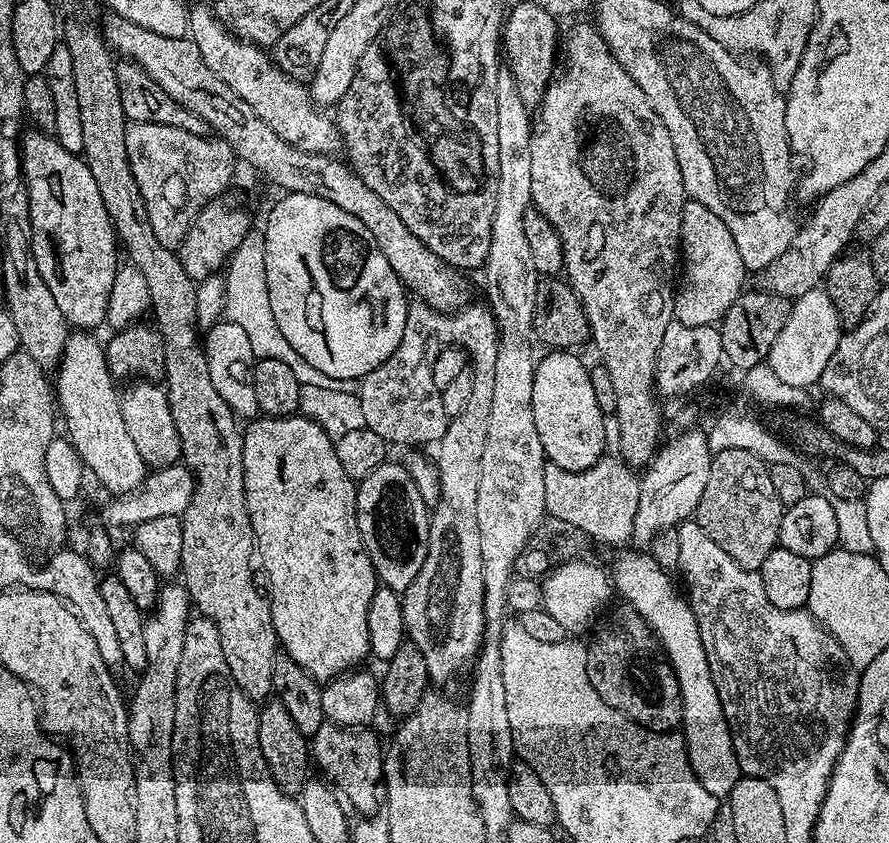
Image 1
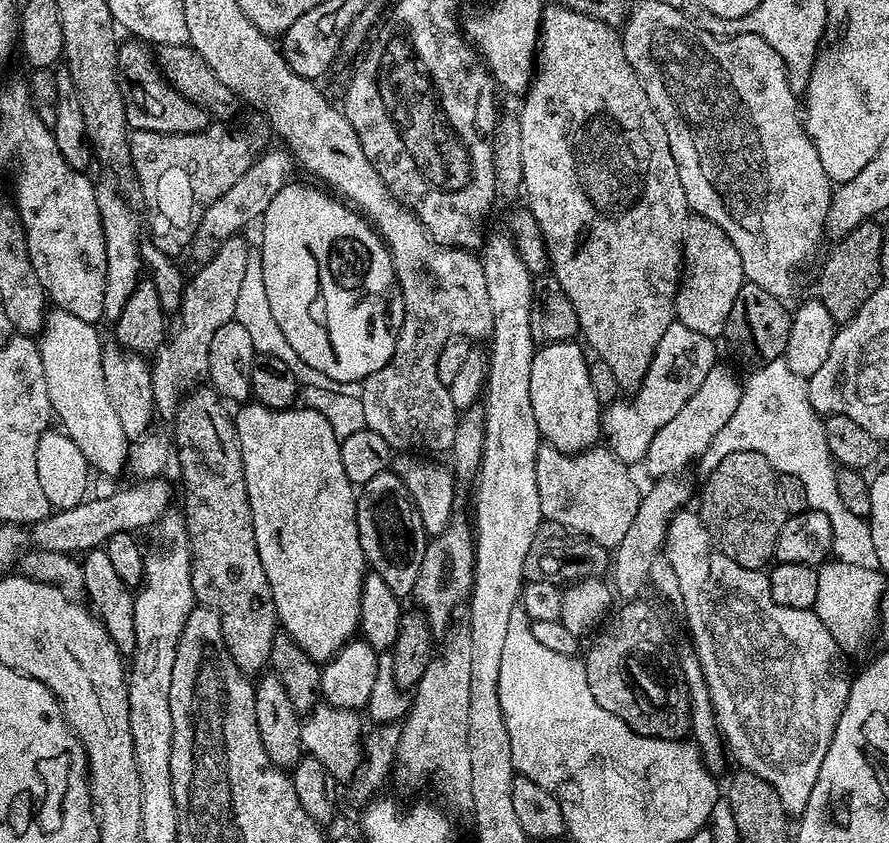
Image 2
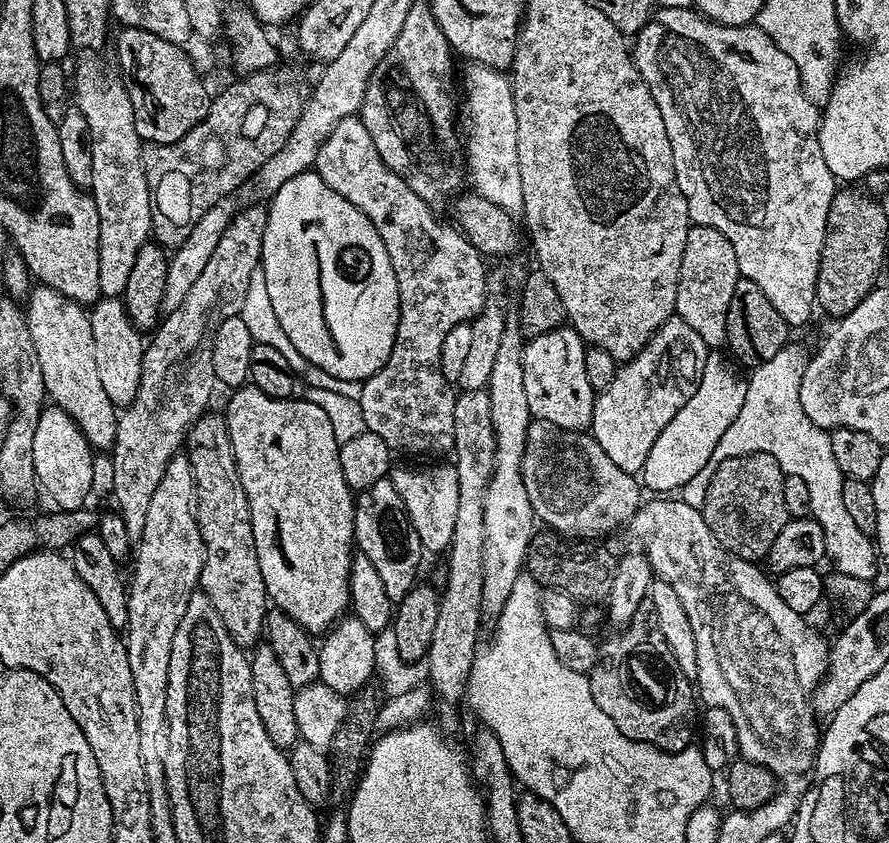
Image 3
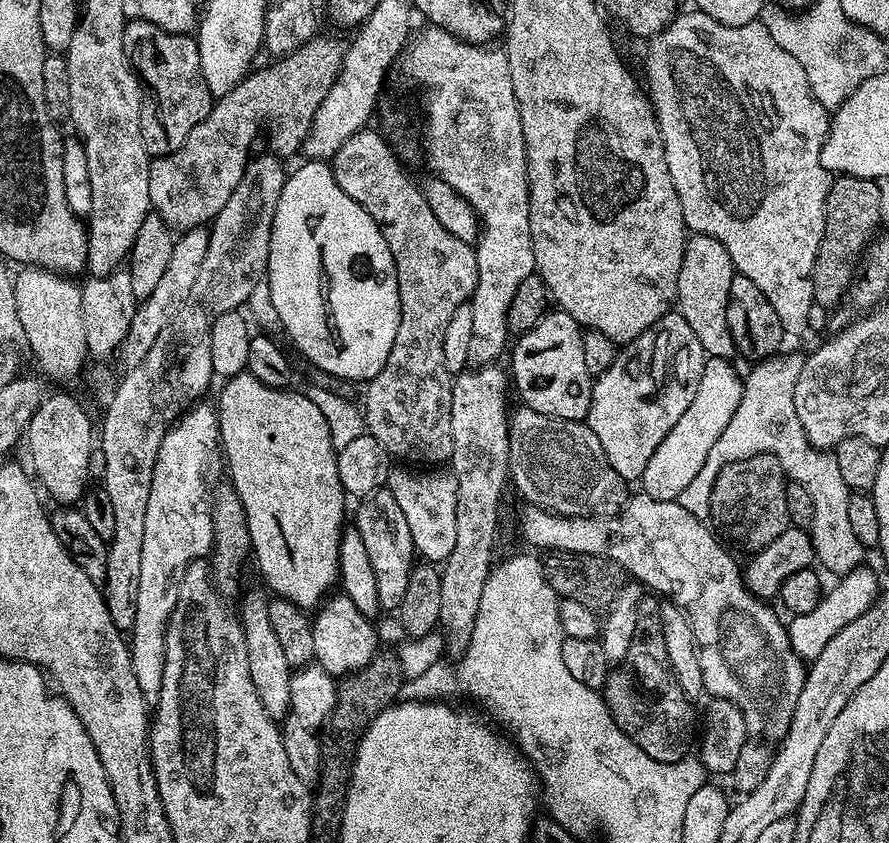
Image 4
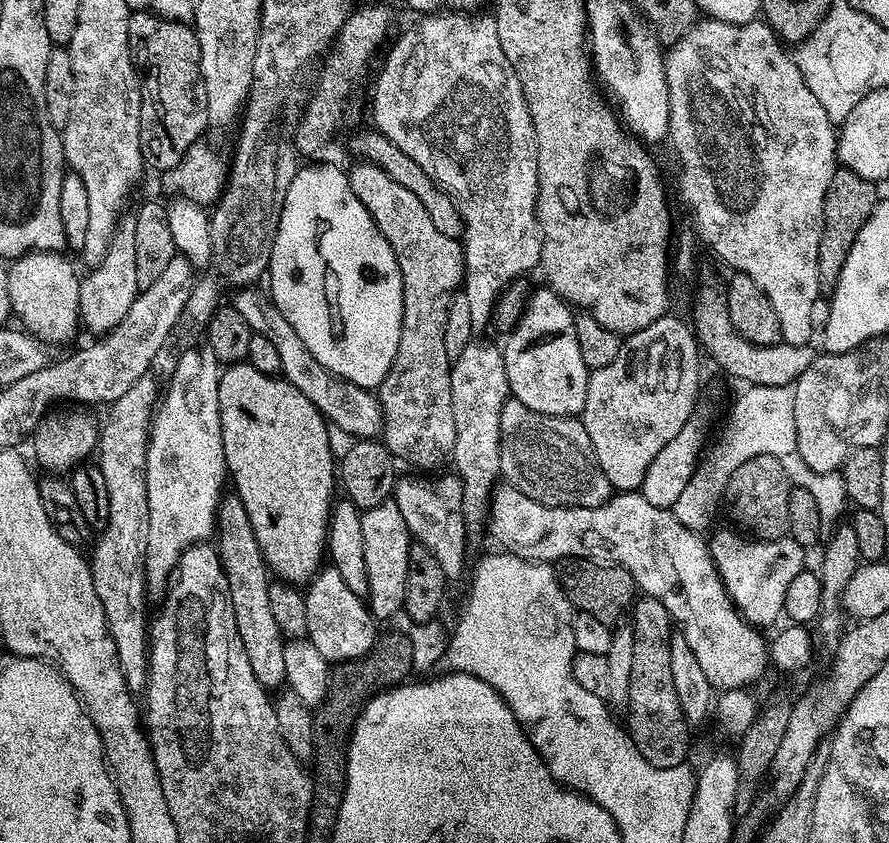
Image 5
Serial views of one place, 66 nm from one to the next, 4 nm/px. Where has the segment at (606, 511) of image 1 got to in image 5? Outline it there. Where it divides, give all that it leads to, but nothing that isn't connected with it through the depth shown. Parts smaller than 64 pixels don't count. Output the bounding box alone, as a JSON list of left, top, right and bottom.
[500,398,614,508]

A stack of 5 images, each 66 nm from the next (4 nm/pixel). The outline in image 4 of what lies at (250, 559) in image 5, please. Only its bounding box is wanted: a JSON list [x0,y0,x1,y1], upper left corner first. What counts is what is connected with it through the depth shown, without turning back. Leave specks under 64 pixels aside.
[238,587,294,722]

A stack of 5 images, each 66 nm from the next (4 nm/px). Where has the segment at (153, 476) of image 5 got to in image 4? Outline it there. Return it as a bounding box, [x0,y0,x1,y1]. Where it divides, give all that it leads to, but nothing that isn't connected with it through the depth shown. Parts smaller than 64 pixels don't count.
[130,402,220,706]

